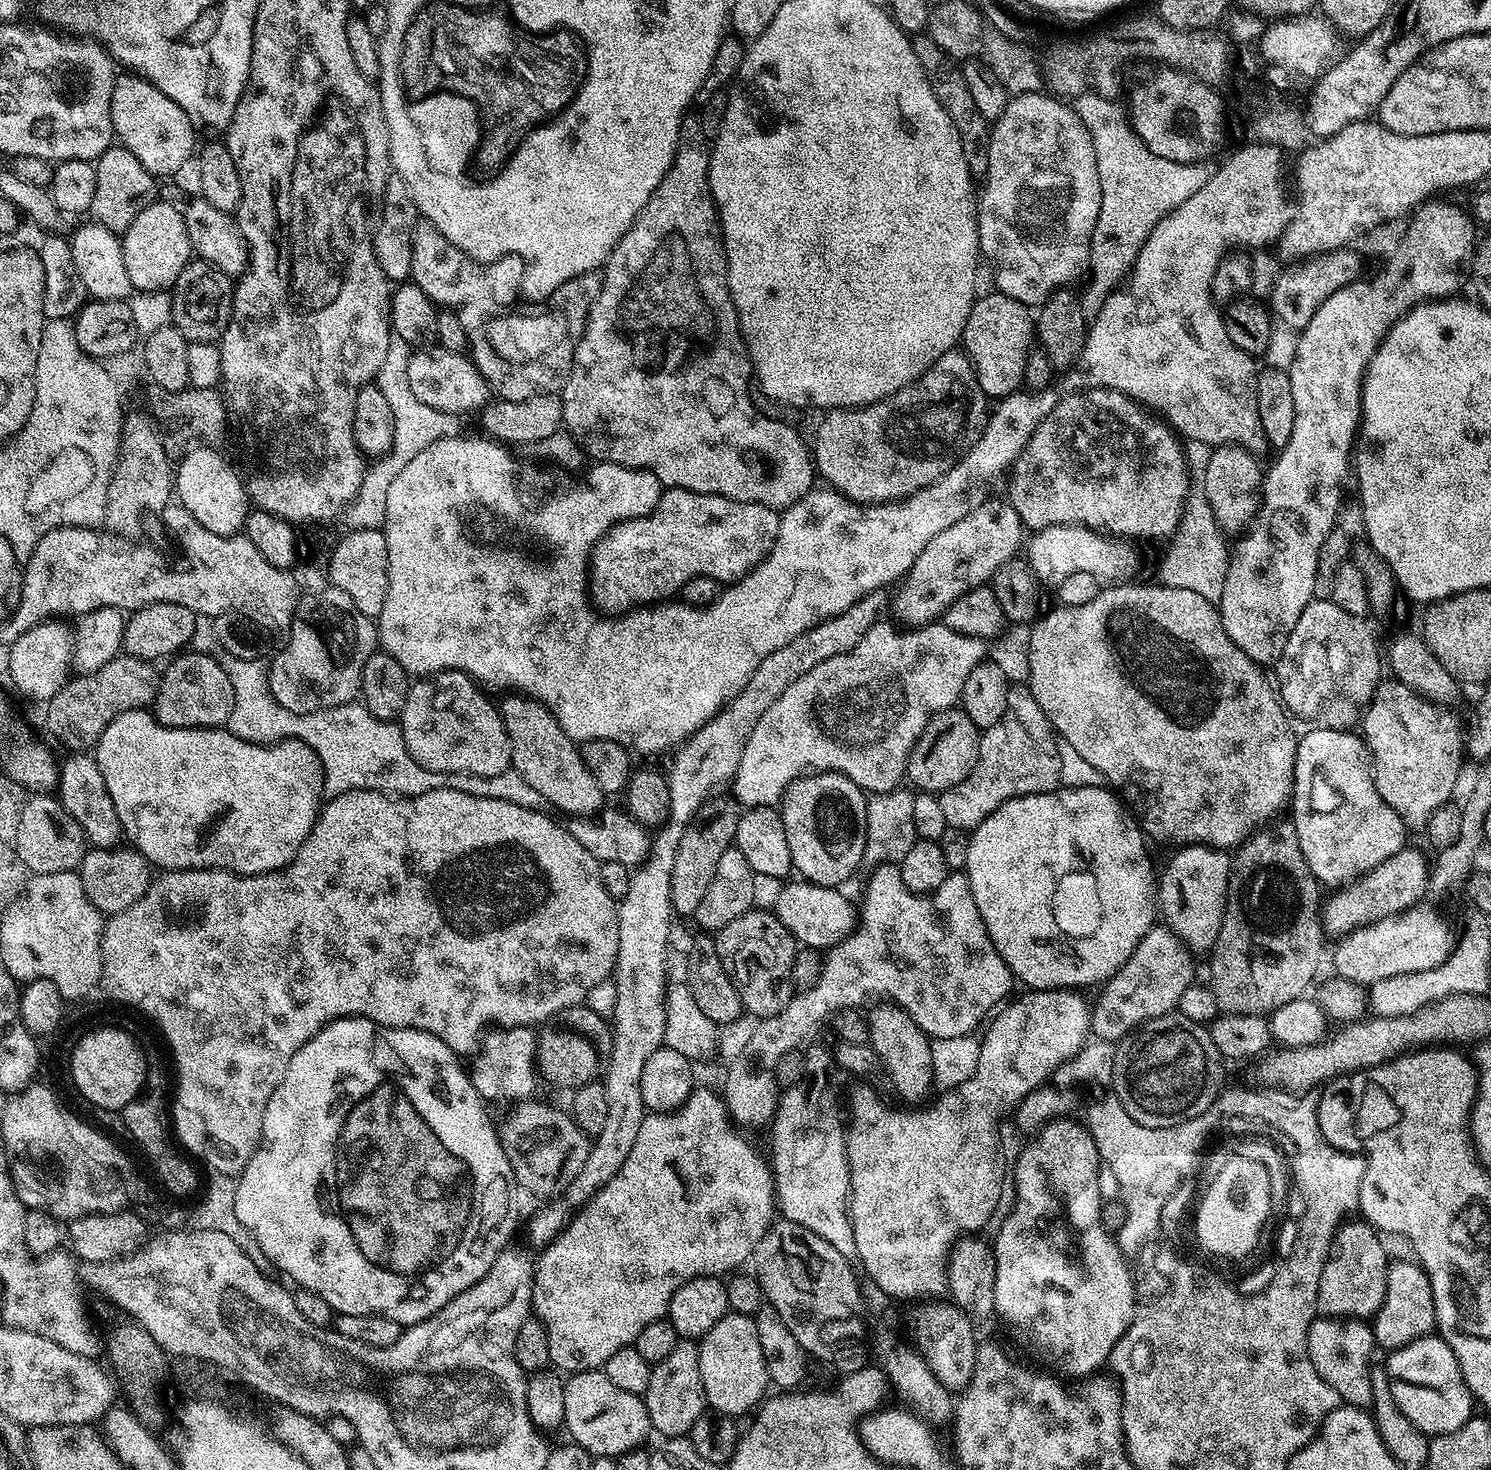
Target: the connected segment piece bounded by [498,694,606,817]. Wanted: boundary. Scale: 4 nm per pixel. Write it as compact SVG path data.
M527 694L514 695L498 704L506 734L512 743L514 771L522 774L522 778L526 778L526 782L530 782L530 786L542 794L545 802L564 812L572 812L573 817L600 812L605 807L606 794L598 786L594 774L590 774L577 741L565 734L556 716L540 700Z

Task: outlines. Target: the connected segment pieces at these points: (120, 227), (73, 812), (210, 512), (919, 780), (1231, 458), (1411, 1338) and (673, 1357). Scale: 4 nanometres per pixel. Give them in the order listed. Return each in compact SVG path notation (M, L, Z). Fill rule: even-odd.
M113 146L105 150L95 161L96 181L94 182L94 202L90 209L90 216L103 228L109 228L111 232L123 234L128 227L146 210L146 206L157 203L156 184L157 177L153 176L130 150L122 146Z
M74 752L68 756L70 757L65 761L61 761L58 770L56 787L57 799L69 816L79 824L89 845L95 848L117 847L123 837L123 828L121 826L121 820L118 818L118 812L114 810L113 799L110 798L109 791L106 790L106 782L104 777L102 777L101 768L98 767L96 759L91 753Z
M196 446L185 451L179 457L174 468L174 496L178 503L206 530L214 530L214 534L235 536L244 527L244 519L250 511L250 501L245 481L228 465L228 460L212 446ZM204 447L204 448L200 448ZM193 451L193 452L192 452ZM180 463L180 465L178 464Z
M959 707L947 712L938 712L929 720L922 734L916 739L916 745L908 755L907 779L913 780L922 792L942 793L958 786L970 774L978 758L981 729L970 722L970 718Z
M1221 444L1212 448L1210 462L1206 462L1206 470L1202 473L1204 480L1202 491L1225 533L1236 531L1239 533L1241 529L1252 523L1252 518L1260 507L1262 467L1260 468L1256 460L1259 459L1247 448L1241 448L1238 444Z
M1419 1263L1388 1264L1386 1294L1374 1317L1374 1340L1384 1350L1395 1350L1429 1335L1436 1328L1436 1311L1428 1273Z
M680 1339L674 1346L673 1352L667 1358L662 1358L662 1362L652 1365L650 1374L650 1386L643 1394L643 1402L648 1411L648 1417L655 1431L661 1432L664 1438L684 1438L688 1431L698 1422L698 1418L706 1411L706 1401L704 1399L704 1387L702 1386L702 1370L700 1369L700 1345L697 1341Z

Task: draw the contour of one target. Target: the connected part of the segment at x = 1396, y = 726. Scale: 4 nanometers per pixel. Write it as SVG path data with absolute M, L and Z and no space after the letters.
M1384 678L1377 685L1367 707L1363 709L1362 719L1358 724L1364 745L1372 754L1372 777L1378 794L1399 814L1409 829L1423 829L1428 823L1430 814L1434 814L1438 806L1447 804L1453 799L1456 783L1460 780L1462 767L1460 756L1462 760L1464 752L1462 724L1459 724L1444 708L1447 707L1420 696L1395 678Z

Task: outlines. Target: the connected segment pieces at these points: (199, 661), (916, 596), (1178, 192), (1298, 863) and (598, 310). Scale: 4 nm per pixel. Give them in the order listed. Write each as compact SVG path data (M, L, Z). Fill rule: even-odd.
M185 650L175 658L167 661L160 678L160 689L156 691L154 715L156 721L167 728L218 728L227 725L230 714L234 710L234 686L217 662L215 655Z
M989 498L982 506L978 506L978 510L974 510L958 522L954 522L954 526L946 526L946 530L942 530L942 534L934 534L934 538L930 538L926 550L922 550L922 554L918 554L910 575L899 585L899 588L901 587L900 597L897 600L895 597L894 600L894 608L900 611L902 619L908 620L904 622L921 625L943 617L944 611L959 596L966 594L972 588L987 585L991 581L992 575L998 570L998 566L1013 559L1019 553L1016 552L1019 548L1021 551L1020 532L1022 533L1022 525L1018 514L1007 499L996 499Z
M1087 90L1077 95L1072 104L1073 111L1091 136L1095 150L1101 190L1100 217L1108 222L1114 233L1119 231L1120 224L1142 218L1150 210L1157 210L1156 214L1160 216L1172 212L1196 194L1216 169L1215 163L1206 162L1207 160L1178 163L1154 154L1136 137L1136 133L1126 123L1125 111L1123 114L1116 102Z
M1280 818L1273 819L1271 822L1257 828L1234 852L1232 873L1228 876L1228 901L1224 907L1224 917L1220 923L1216 945L1210 949L1210 957L1212 956L1212 982L1210 982L1210 989L1213 998L1216 999L1219 1011L1224 1014L1250 1014L1251 1016L1267 1017L1288 1002L1301 999L1307 993L1304 991L1308 987L1309 991L1317 979L1316 971L1320 968L1320 955L1324 952L1324 936L1326 937L1326 929L1322 923L1322 896L1320 900L1322 885L1310 870L1310 866L1302 854L1302 846L1298 842L1298 830L1294 826L1294 822L1290 818L1278 819Z
M685 119L670 170L666 170L662 182L658 182L654 194L650 194L646 206L636 216L630 230L626 230L624 237L616 243L603 265L600 293L587 310L587 319L579 333L580 341L577 342L576 348L574 344L571 349L572 368L569 370L569 378L563 391L559 393L564 428L589 461L617 464L623 468L645 468L647 472L654 474L656 481L665 489L681 488L687 492L721 496L734 502L761 504L767 508L783 510L801 500L806 493L813 491L814 456L809 445L808 448L804 445L803 438L796 433L797 429L793 425L766 419L757 413L756 407L750 402L748 386L754 380L752 359L744 345L740 319L728 285L728 259L724 253L724 238L720 234L720 217L708 181L711 157L710 142L702 134L699 119Z

